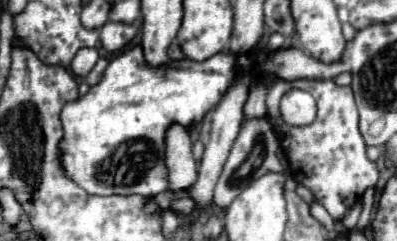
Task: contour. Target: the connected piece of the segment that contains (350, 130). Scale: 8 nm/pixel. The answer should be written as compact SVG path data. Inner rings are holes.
M277 80L269 94L267 94L267 114L271 120L271 126L275 128L281 148L285 150L285 158L291 166L291 170L301 170L297 178L303 180L307 188L311 188L315 200L325 206L325 210L331 214L331 218L343 220L345 212L357 204L363 196L363 192L377 184L379 172L375 162L371 162L365 154L365 142L359 132L359 114L353 100L353 92L349 86L337 86L333 80L295 80L295 82L283 82ZM293 86L311 86L311 94L317 100L317 118L309 126L295 128L283 122L279 114L279 100L281 96L291 90Z

